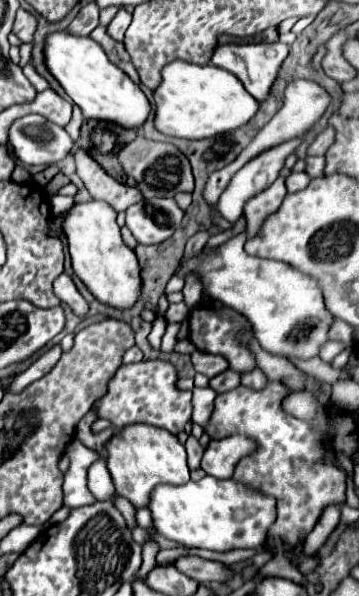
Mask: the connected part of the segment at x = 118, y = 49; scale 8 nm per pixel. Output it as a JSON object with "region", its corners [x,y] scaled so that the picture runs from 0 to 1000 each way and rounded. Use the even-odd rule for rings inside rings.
{"region":[[[273,44],[267,50],[256,50],[251,64],[267,67],[267,70],[290,81],[290,87],[301,91],[301,97],[306,97],[312,107],[323,107],[329,114],[340,114],[340,121],[351,121],[379,141],[390,141],[390,131],[384,131],[384,124],[379,124],[379,117],[373,117],[373,111],[368,111],[368,101],[362,101],[362,94],[357,94],[357,87],[351,87],[351,81],[345,81],[340,70],[312,67],[312,64],[295,57],[295,47],[290,47],[290,44]]]}

